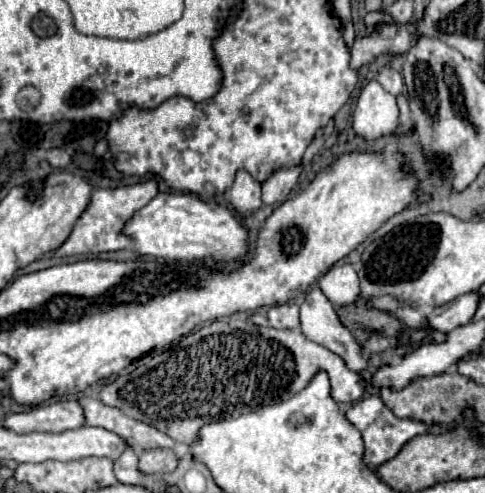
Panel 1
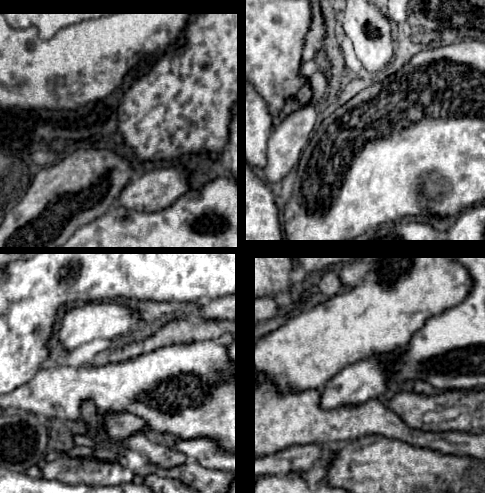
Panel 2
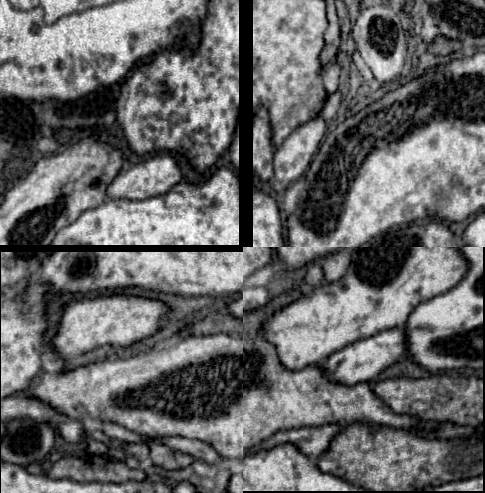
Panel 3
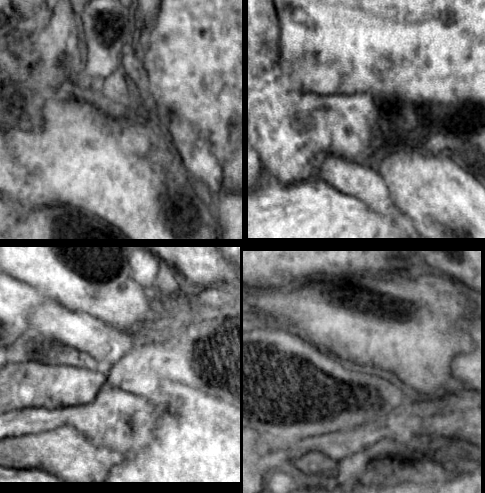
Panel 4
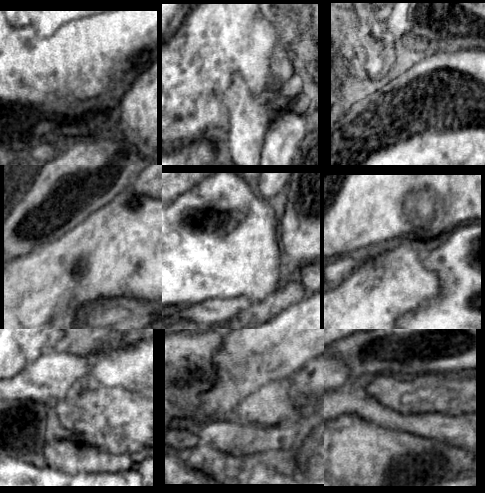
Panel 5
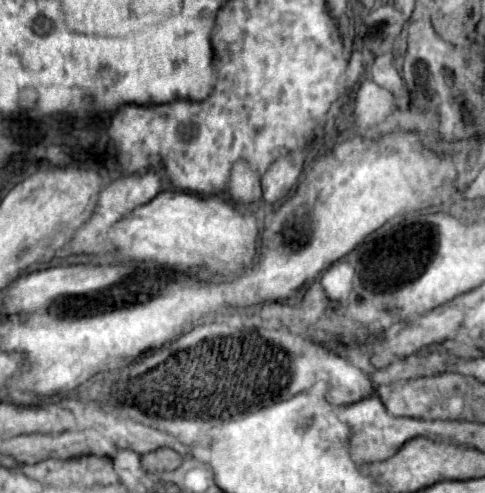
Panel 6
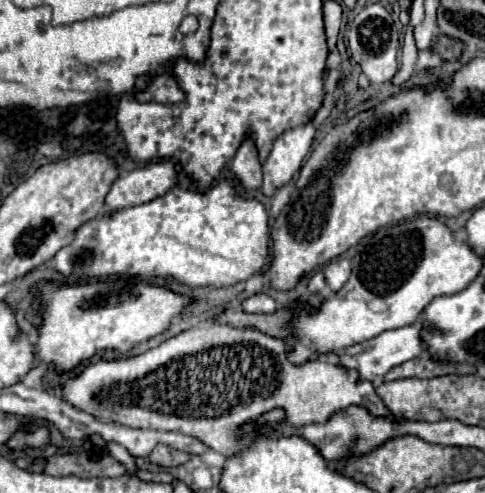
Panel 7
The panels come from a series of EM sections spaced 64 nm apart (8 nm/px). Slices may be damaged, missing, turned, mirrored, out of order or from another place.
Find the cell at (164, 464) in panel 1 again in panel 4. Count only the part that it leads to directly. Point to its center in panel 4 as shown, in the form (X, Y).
(316, 462)

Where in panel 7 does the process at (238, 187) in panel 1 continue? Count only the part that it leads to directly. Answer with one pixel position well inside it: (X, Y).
(246, 164)

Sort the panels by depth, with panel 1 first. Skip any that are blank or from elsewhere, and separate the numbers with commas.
1, 6, 4, 7, 3, 2, 5

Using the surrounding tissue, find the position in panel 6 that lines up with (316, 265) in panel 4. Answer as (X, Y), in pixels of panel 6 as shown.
(163, 261)

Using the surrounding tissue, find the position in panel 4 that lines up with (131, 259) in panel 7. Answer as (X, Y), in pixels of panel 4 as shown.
(348, 263)

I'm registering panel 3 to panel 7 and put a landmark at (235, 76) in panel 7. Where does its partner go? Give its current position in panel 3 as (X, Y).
(231, 74)

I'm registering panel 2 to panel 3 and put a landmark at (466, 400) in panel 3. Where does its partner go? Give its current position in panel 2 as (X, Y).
(481, 413)

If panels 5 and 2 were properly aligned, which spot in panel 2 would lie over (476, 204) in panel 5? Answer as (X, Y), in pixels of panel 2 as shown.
(483, 187)

